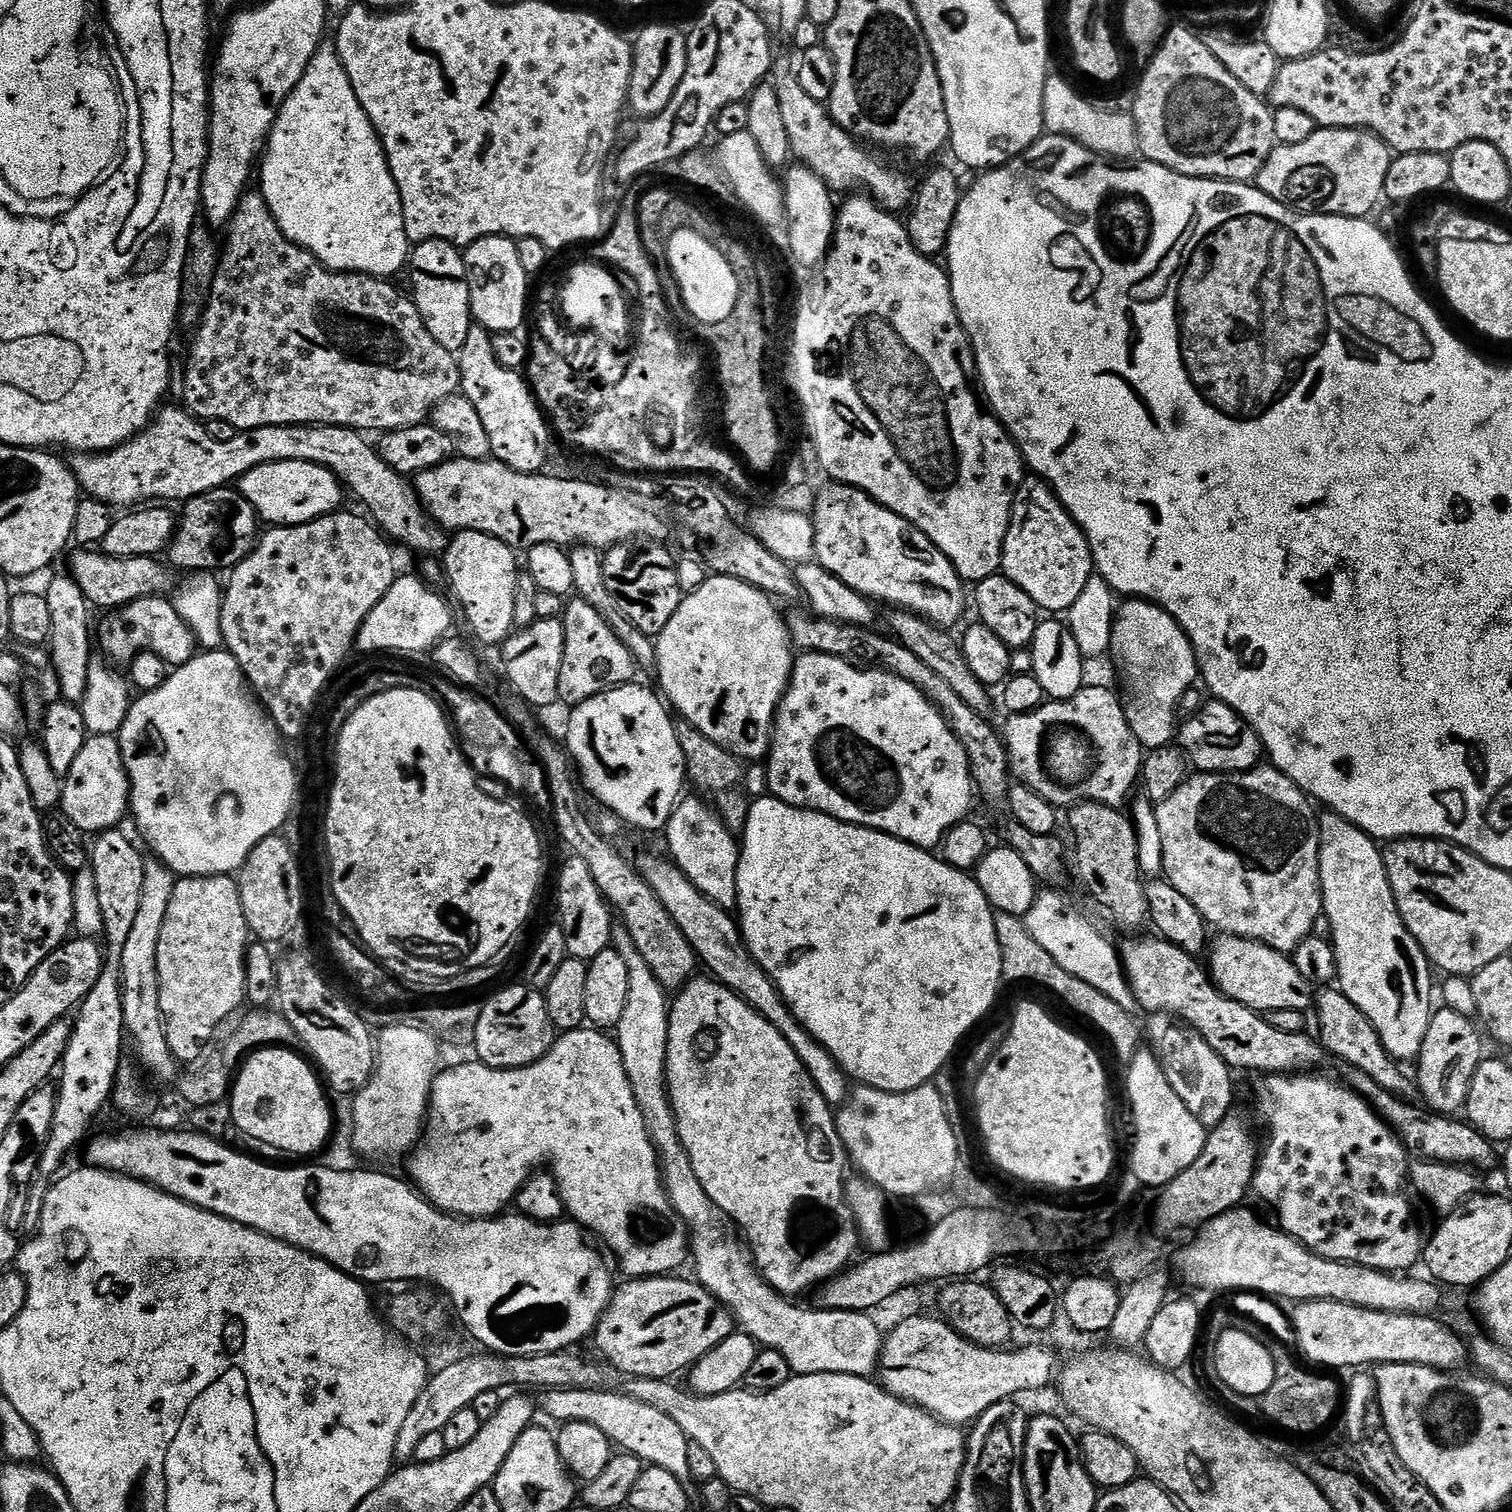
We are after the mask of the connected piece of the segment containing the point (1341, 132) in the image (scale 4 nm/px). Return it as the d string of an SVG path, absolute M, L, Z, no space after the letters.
M1317 127L1306 142L1298 146L1285 144L1273 148L1272 153L1256 175L1254 184L1261 192L1274 198L1280 204L1293 208L1296 212L1317 216L1354 216L1364 218L1368 211L1384 196L1386 174L1390 170L1394 153L1382 138L1378 138L1366 128L1321 128Z

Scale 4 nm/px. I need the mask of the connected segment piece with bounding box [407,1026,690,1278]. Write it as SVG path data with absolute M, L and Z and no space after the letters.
M585 1026L582 1028L576 1028L573 1032L566 1032L557 1035L556 1040L552 1043L552 1049L542 1058L538 1058L533 1064L526 1065L525 1068L487 1068L486 1065L479 1062L471 1062L472 1064L456 1064L453 1068L448 1068L439 1073L436 1079L432 1081L432 1098L430 1101L430 1107L428 1110L428 1131L430 1130L430 1140L427 1140L416 1150L407 1157L408 1160L408 1172L407 1175L410 1177L411 1183L415 1187L419 1188L425 1196L428 1197L430 1203L436 1205L443 1212L451 1212L454 1216L462 1216L470 1220L484 1220L487 1216L499 1216L505 1211L504 1208L508 1203L510 1205L517 1199L517 1196L523 1188L524 1184L527 1183L529 1177L533 1175L537 1170L543 1169L547 1166L552 1175L555 1177L556 1184L560 1190L560 1196L564 1202L564 1207L566 1209L567 1215L571 1217L575 1223L579 1224L581 1228L587 1230L593 1237L597 1236L610 1251L616 1255L616 1260L620 1263L620 1268L625 1272L625 1277L628 1278L647 1278L650 1276L666 1276L675 1273L677 1270L675 1268L680 1268L690 1256L690 1248L686 1243L686 1232L682 1227L682 1221L679 1216L676 1215L674 1206L668 1200L668 1191L664 1188L664 1180L660 1176L660 1158L656 1154L656 1148L652 1145L652 1140L648 1136L648 1131L646 1130L646 1122L642 1118L642 1110L638 1106L638 1102L634 1098L634 1090L630 1090L630 1078L626 1078L626 1066L622 1066L622 1054L620 1053L620 1048L616 1045L615 1039L611 1035L605 1034L603 1031L597 1030L592 1026Z

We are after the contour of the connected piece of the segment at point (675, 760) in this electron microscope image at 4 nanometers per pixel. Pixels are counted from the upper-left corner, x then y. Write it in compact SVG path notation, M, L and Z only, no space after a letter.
M640 682L620 684L575 705L568 720L566 751L572 757L583 791L587 795L589 792L601 804L601 809L613 812L627 827L629 824L640 832L663 833L670 822L670 814L685 791L686 769L682 746L678 746L673 713L666 707L665 701L653 692L643 688Z

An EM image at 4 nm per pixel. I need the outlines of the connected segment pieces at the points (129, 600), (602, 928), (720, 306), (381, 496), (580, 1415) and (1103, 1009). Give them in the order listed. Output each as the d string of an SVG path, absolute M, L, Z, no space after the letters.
M103 550L76 551L80 552L72 556L70 575L82 586L82 594L86 594L89 604L97 609L119 610L147 596L167 597L177 587L177 577L172 577L173 569L163 559L154 556L118 558L107 556Z
M569 855L568 861L560 868L560 877L556 880L556 904L560 907L558 927L566 934L566 950L569 956L579 960L592 961L602 954L614 940L613 929L608 929L610 905L598 890L598 882L590 874L582 858Z
M689 228L678 230L668 239L668 261L672 267L672 279L678 289L678 296L684 299L690 315L697 325L717 324L730 318L734 302L738 302L738 278L730 270L730 262L706 238Z
M161 407L153 421L142 432L137 432L125 444L111 448L109 452L93 454L81 452L73 455L70 467L81 489L91 499L101 500L120 510L128 510L145 502L168 502L164 500L180 500L187 502L198 494L206 494L215 488L223 488L239 481L254 466L262 466L270 462L297 460L298 462L314 462L318 466L330 469L341 483L364 503L363 511L378 525L389 541L397 545L405 544L416 552L424 554L442 554L448 548L449 533L441 528L424 510L420 499L416 497L415 487L409 477L401 476L380 457L379 451L367 444L365 437L355 428L344 428L341 424L318 424L305 426L303 424L279 424L278 426L262 426L237 431L230 442L218 442L210 438L207 427L191 412L180 408Z
M547 1389L539 1396L541 1396L540 1400L538 1398L539 1411L556 1420L555 1423L590 1422L591 1425L597 1426L602 1434L606 1434L608 1440L621 1451L631 1453L651 1467L669 1471L685 1486L691 1483L692 1476L687 1457L688 1435L678 1422L667 1417L662 1410L622 1395L618 1390Z
M996 912L994 930L998 934L998 946L1002 950L1002 974L1004 980L1029 980L1032 984L1041 984L1049 988L1066 1007L1072 1012L1077 1012L1084 1020L1089 1020L1106 1039L1112 1043L1112 1048L1121 1056L1124 1062L1131 1060L1135 1052L1142 1048L1142 1028L1136 1025L1137 1017L1133 1013L1122 1010L1118 1002L1113 1002L1102 994L1102 990L1094 990L1090 982L1082 982L1082 978L1074 978L1070 970L1062 970L1038 942L1028 932L1028 925L1023 919L1014 914Z

